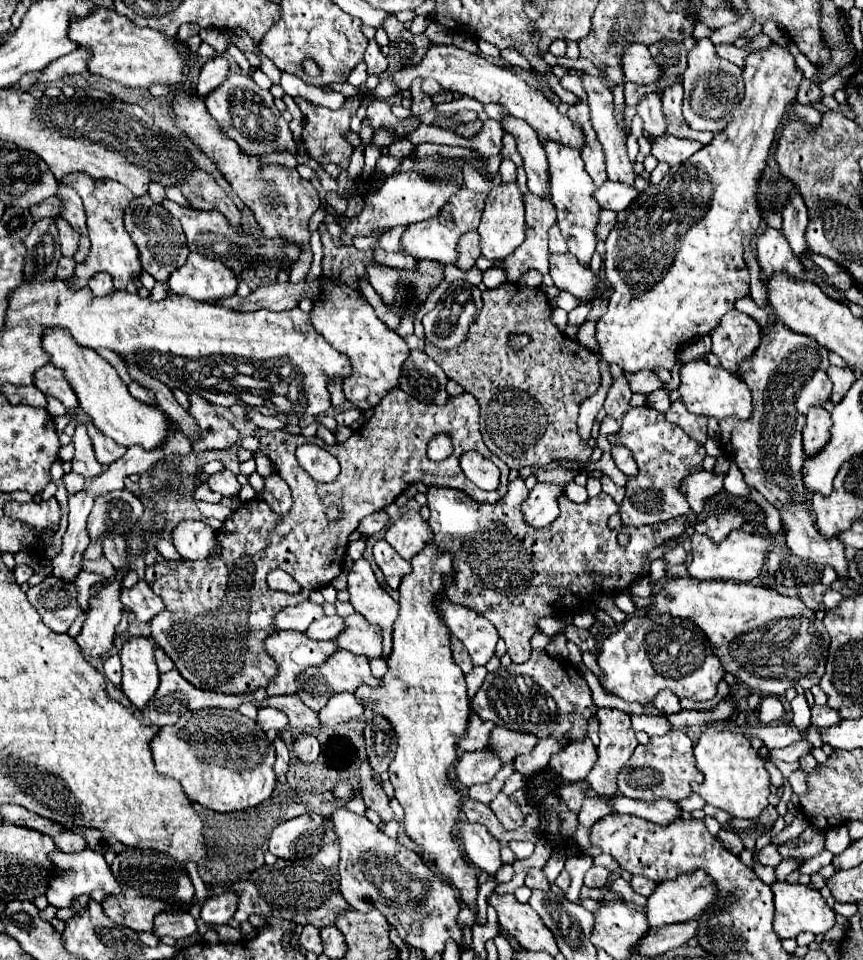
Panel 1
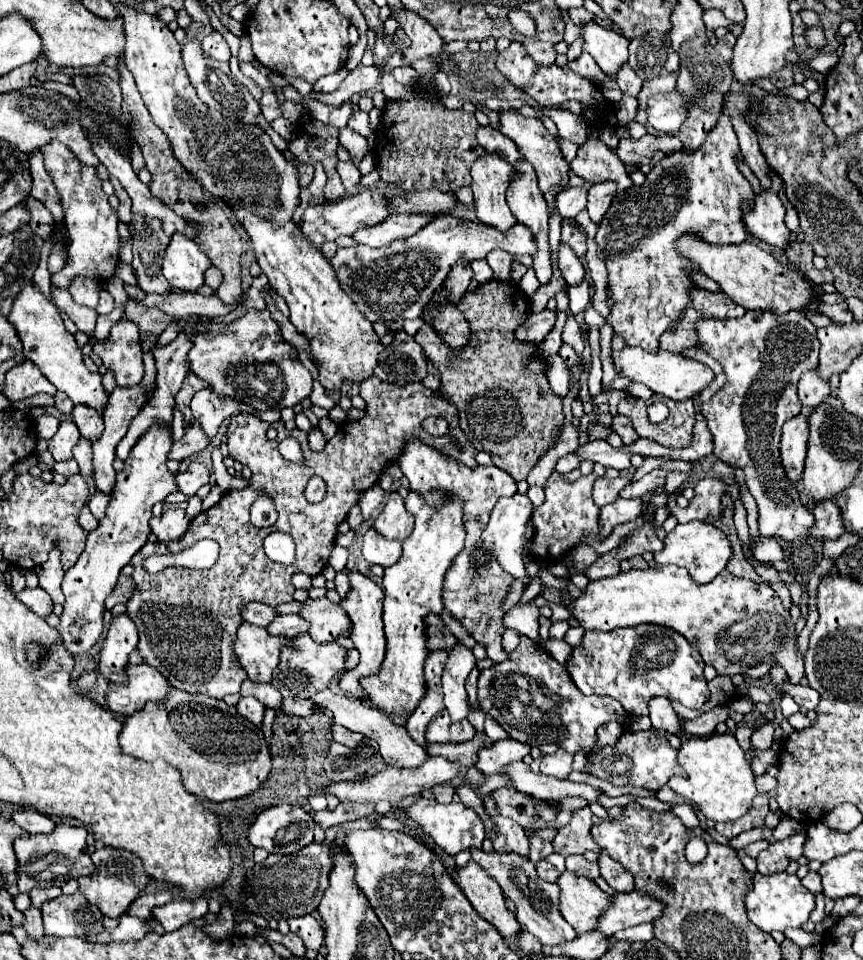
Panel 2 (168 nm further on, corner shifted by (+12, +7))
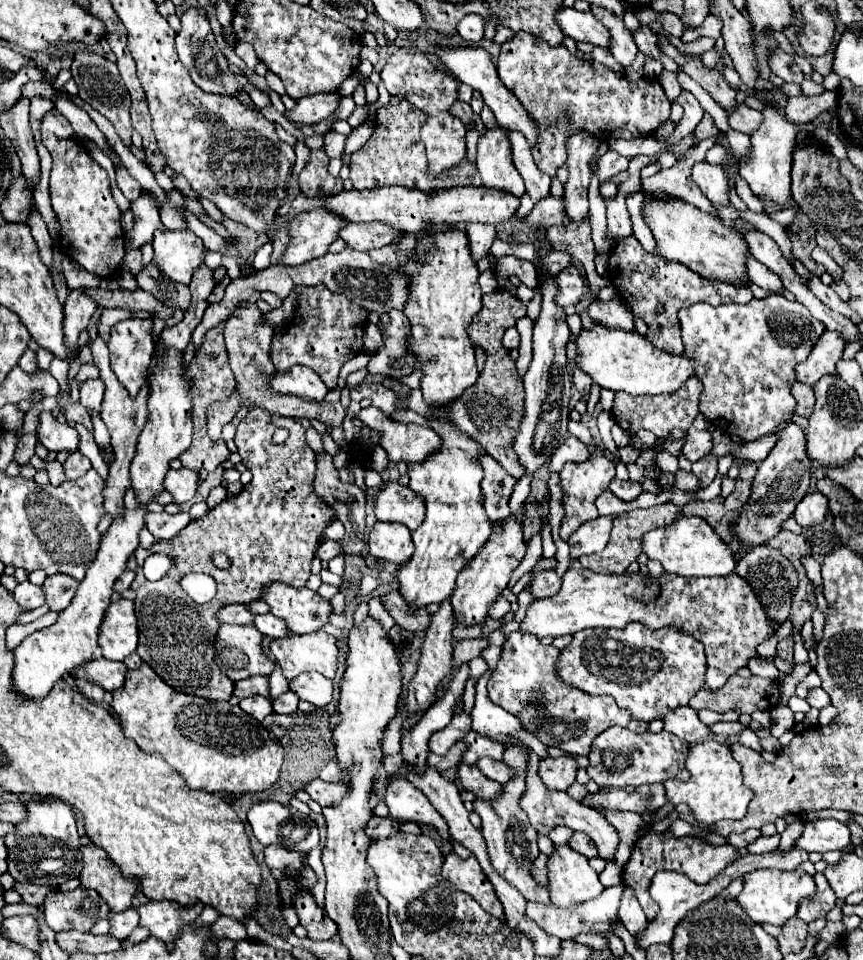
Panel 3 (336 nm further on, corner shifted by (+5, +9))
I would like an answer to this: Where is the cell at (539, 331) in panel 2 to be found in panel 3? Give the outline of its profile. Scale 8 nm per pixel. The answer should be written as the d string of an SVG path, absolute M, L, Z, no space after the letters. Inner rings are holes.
M508 328L504 338L502 338L502 346L506 346L506 350L512 350L512 348L518 348L520 346L520 334L516 328Z

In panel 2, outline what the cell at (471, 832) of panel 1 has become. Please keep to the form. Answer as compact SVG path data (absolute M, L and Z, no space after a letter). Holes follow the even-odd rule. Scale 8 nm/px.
M419 798L411 808L405 810L405 814L415 820L433 840L439 848L443 848L447 854L455 856L463 850L469 848L481 848L485 832L483 832L483 822L481 818L467 806L463 806L461 802L451 802L451 804L439 804L435 800L425 800Z

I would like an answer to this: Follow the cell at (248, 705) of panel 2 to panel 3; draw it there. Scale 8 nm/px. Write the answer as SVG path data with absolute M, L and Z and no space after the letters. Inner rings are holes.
M254 696L254 698L244 698L238 704L246 714L254 716L258 722L262 722L268 714L272 714L272 702L268 698L262 696Z

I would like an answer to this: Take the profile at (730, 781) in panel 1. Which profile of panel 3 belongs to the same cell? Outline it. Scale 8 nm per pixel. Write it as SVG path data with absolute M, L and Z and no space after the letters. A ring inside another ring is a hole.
M704 740L700 744L690 746L686 768L692 774L688 782L666 780L664 790L670 804L688 804L692 816L702 824L714 824L718 820L742 820L746 816L746 808L752 800L752 790L742 784L742 768L732 758L730 748L716 742Z

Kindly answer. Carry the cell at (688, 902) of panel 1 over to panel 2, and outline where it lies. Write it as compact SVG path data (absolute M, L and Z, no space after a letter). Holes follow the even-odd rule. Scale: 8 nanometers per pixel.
M629 892L629 894L615 894L613 896L613 908L609 908L601 920L599 920L599 932L611 936L619 930L653 922L663 914L663 904L657 900L651 900L651 896L643 896L641 892Z

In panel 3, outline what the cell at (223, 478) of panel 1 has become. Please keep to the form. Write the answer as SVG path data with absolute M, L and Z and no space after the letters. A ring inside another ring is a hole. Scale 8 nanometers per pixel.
M186 468L170 470L164 478L164 490L172 494L176 504L184 504L192 500L196 494L196 488L198 488L196 480L198 480L198 474L194 470L186 470Z

